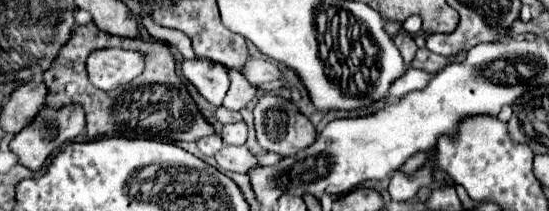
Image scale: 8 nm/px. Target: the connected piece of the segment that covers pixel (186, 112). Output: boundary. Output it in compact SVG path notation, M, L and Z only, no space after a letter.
M77 25L71 39L59 51L53 65L43 73L47 85L45 103L49 107L63 107L69 103L83 105L87 113L87 135L95 137L131 137L131 139L157 139L157 141L199 141L205 135L213 133L213 127L203 119L193 99L187 93L185 81L175 71L175 61L169 47L161 41L145 43L133 39L133 49L147 51L147 65L141 77L133 79L117 91L99 91L93 87L85 75L87 49L95 49L97 27L95 25Z

